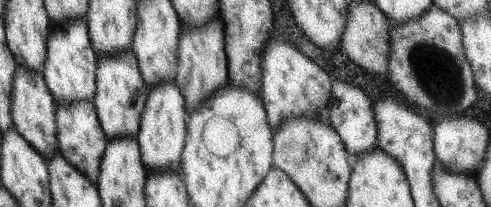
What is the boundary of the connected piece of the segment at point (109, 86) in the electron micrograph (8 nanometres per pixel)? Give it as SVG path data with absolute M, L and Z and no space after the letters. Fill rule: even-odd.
M123 48L119 52L97 56L94 85L95 92L91 101L104 135L107 138L134 137L139 128L140 112L143 110L148 87L141 78L133 51Z

